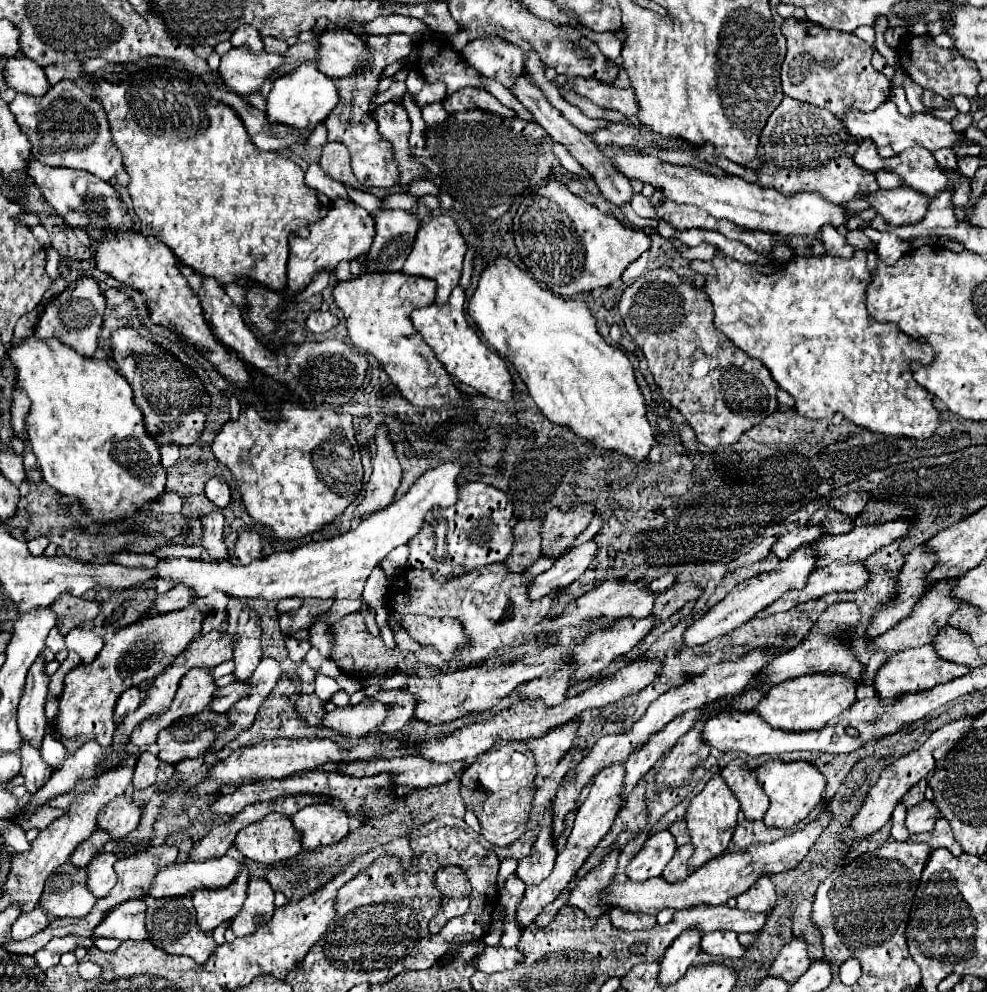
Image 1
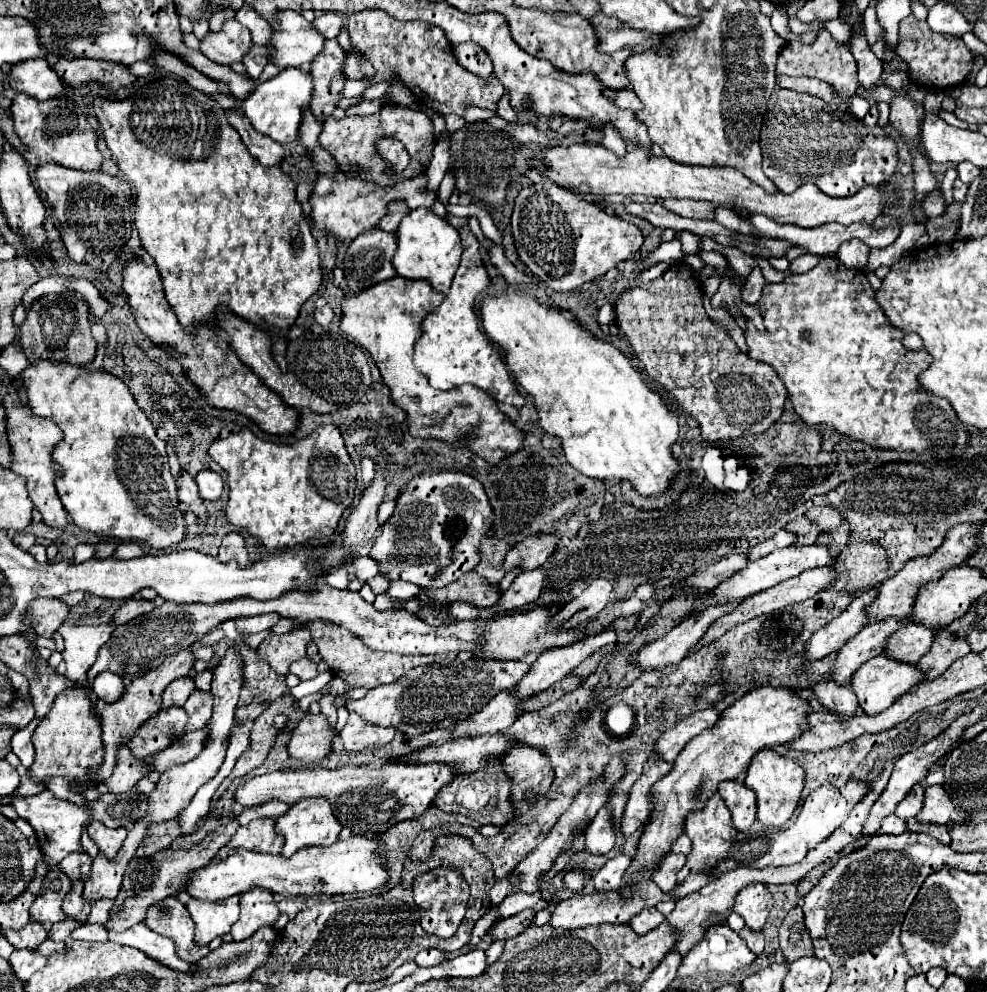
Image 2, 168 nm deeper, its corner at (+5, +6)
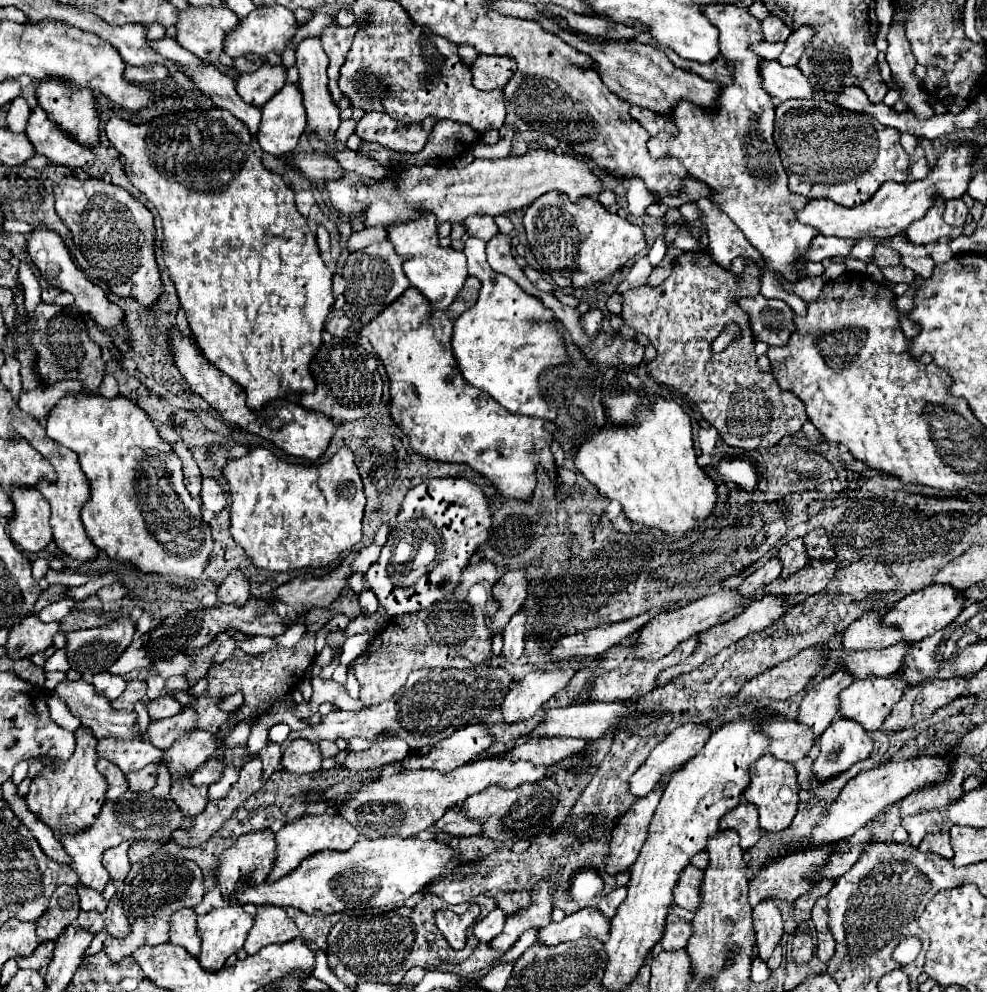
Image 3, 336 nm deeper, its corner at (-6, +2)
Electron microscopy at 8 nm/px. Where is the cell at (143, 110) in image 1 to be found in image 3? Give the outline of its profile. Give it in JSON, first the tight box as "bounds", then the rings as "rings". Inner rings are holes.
{"bounds":[105,107,335,409],"rings":[[[221,107],[211,109],[195,109],[195,111],[173,111],[159,115],[147,123],[129,123],[121,117],[111,117],[105,125],[105,135],[111,141],[111,145],[123,155],[125,159],[125,173],[131,177],[133,185],[155,205],[161,223],[163,223],[163,261],[167,265],[169,277],[177,287],[177,297],[181,307],[185,309],[191,333],[201,347],[203,355],[209,363],[213,363],[219,371],[223,371],[227,377],[231,377],[235,383],[239,383],[247,393],[247,405],[251,409],[261,409],[263,403],[281,399],[289,393],[307,393],[313,391],[315,381],[309,373],[309,361],[317,353],[317,347],[321,345],[321,331],[325,327],[329,309],[335,301],[331,291],[331,269],[325,265],[325,261],[319,255],[319,245],[315,233],[309,229],[307,219],[297,211],[295,205],[295,193],[293,189],[283,181],[281,175],[269,171],[263,163],[257,151],[253,149],[253,139],[249,129],[235,119],[229,111]]]}

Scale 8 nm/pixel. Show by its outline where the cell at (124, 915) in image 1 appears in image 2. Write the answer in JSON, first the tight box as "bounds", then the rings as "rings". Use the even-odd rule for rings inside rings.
{"bounds":[108,923,198,973],"rings":[[[138,923],[136,927],[132,927],[124,933],[108,931],[108,939],[118,945],[134,947],[134,949],[142,951],[144,955],[148,955],[150,959],[154,959],[154,961],[162,963],[164,967],[170,967],[178,973],[196,973],[196,969],[198,969],[192,963],[188,963],[176,955],[174,941],[170,937],[162,937],[162,935],[150,931],[144,923]]]}

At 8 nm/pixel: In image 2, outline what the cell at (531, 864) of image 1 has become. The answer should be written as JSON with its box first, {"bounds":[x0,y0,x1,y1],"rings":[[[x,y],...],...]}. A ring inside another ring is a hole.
{"bounds":[488,875,514,905],"rings":[[[512,875],[504,877],[500,883],[496,883],[496,885],[490,889],[490,895],[488,895],[490,905],[500,905],[500,903],[502,903],[502,899],[506,897],[506,893],[514,887],[514,883],[510,883],[510,877],[512,877]]]}

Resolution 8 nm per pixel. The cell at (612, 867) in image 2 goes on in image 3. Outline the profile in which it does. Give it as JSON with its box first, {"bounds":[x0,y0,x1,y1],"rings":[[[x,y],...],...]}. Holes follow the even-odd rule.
{"bounds":[599,885,627,917],"rings":[[[623,885],[623,887],[615,887],[609,895],[603,895],[601,897],[601,901],[599,901],[599,911],[603,911],[605,913],[605,917],[613,917],[615,915],[615,911],[617,911],[617,907],[621,905],[621,901],[627,897],[627,887]]]}

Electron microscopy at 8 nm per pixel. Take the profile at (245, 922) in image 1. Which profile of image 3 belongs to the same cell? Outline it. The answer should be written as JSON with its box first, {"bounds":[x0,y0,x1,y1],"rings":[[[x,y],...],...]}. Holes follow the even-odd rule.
{"bounds":[245,905,299,955],"rings":[[[261,905],[257,907],[255,923],[247,935],[245,951],[255,955],[261,947],[271,943],[287,943],[299,935],[295,921],[281,907]]]}

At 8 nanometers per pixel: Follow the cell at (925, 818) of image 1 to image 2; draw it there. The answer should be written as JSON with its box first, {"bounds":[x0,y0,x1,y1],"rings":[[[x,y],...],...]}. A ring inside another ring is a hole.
{"bounds":[918,785,970,825],"rings":[[[930,785],[926,787],[926,797],[924,797],[924,807],[922,813],[918,815],[920,821],[926,823],[940,823],[940,825],[950,825],[950,823],[968,823],[970,815],[956,807],[946,793],[942,785]]]}

